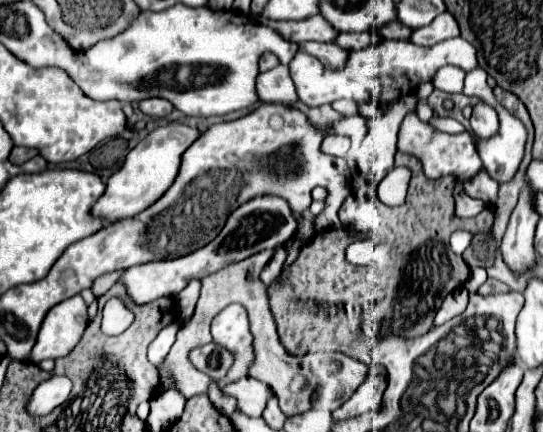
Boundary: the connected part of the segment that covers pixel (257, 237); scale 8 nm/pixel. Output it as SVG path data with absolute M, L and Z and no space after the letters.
M265 196L265 198L253 198L253 202L239 206L219 232L219 236L203 246L203 250L195 250L187 256L173 258L173 260L159 260L159 262L147 262L129 268L123 274L123 282L127 286L129 296L133 302L151 302L161 296L177 296L181 288L189 284L193 278L203 278L207 274L213 274L215 270L221 270L233 262L245 260L257 252L263 250L275 250L289 242L297 232L295 216L289 210L289 204L283 198L277 196Z

